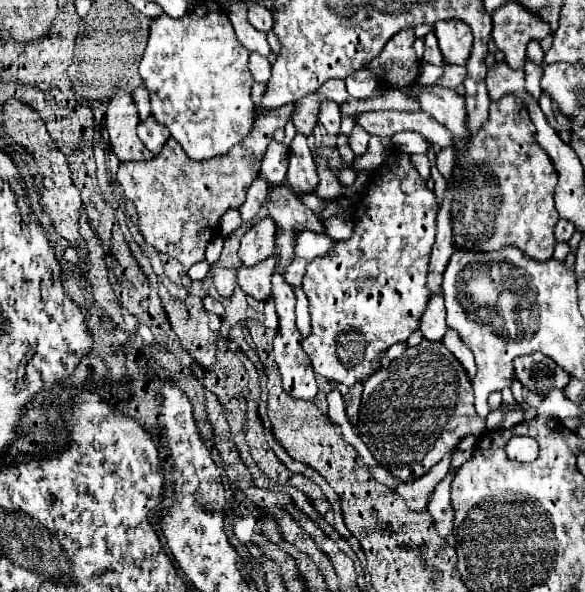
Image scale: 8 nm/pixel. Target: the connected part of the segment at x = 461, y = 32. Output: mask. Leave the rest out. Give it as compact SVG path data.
M447 19L435 23L435 35L439 39L439 47L443 53L443 61L447 65L465 65L471 55L473 35L467 23L459 19Z

